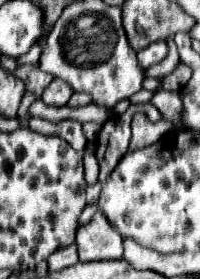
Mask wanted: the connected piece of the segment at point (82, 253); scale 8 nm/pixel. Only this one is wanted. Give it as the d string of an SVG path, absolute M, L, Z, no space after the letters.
M95 213L95 217L77 231L77 247L79 247L79 261L115 261L123 257L123 237L111 223L103 217L103 213Z

